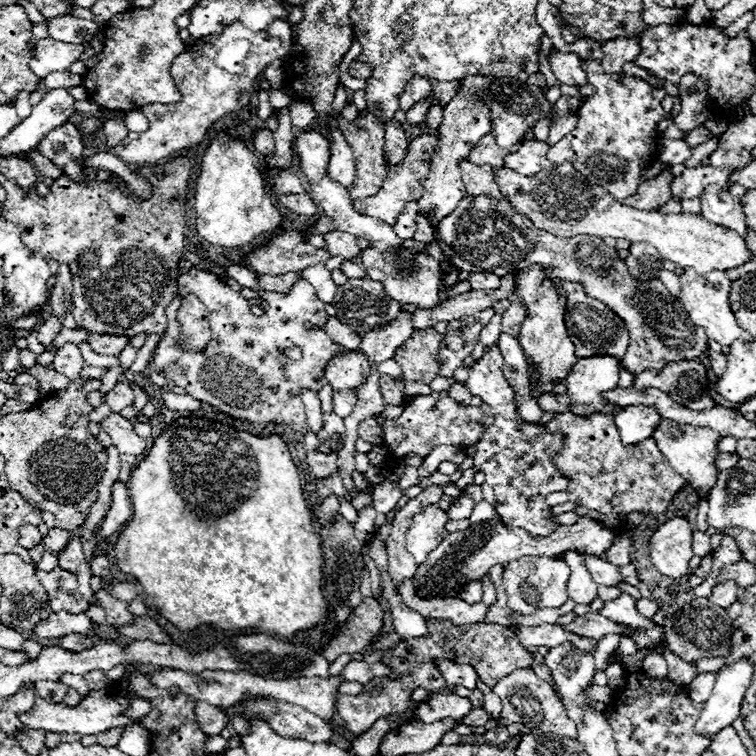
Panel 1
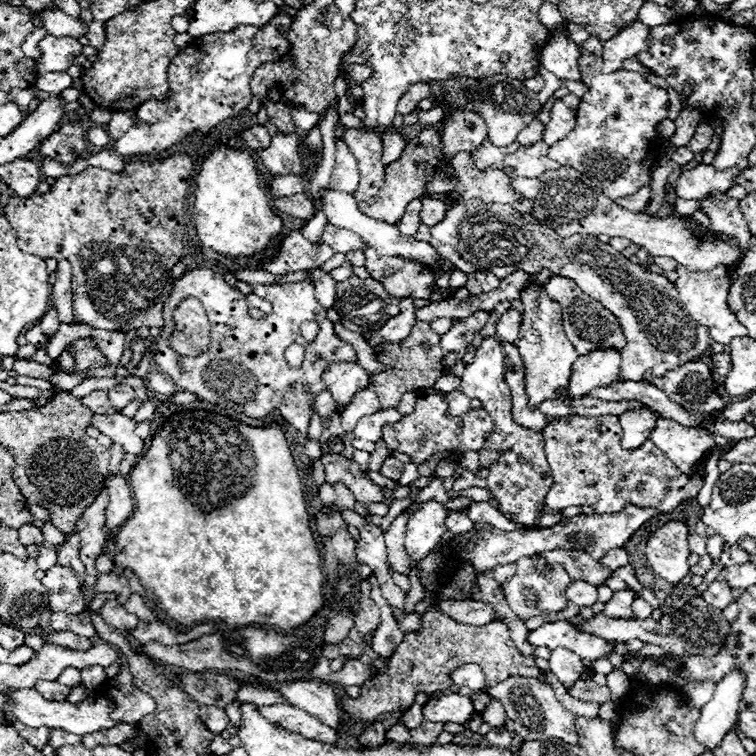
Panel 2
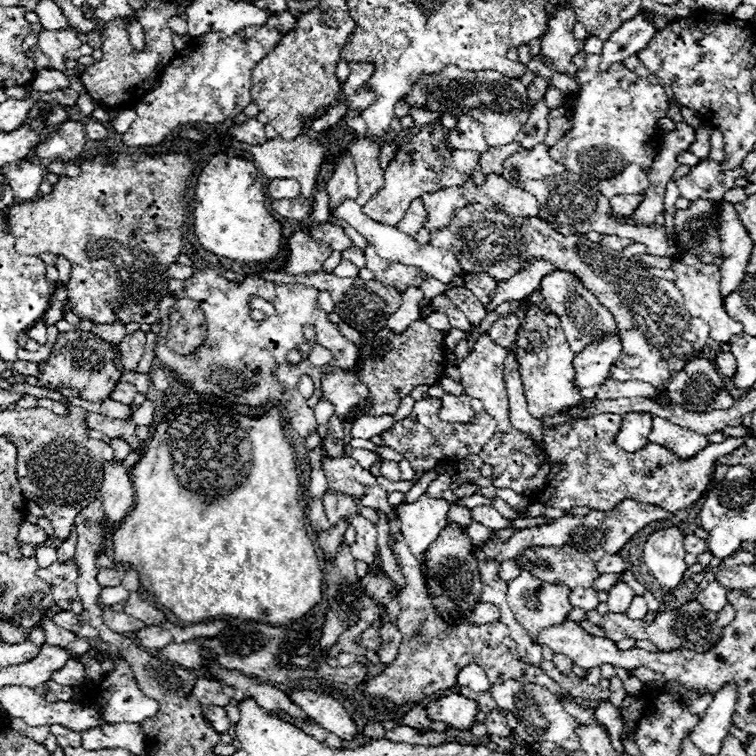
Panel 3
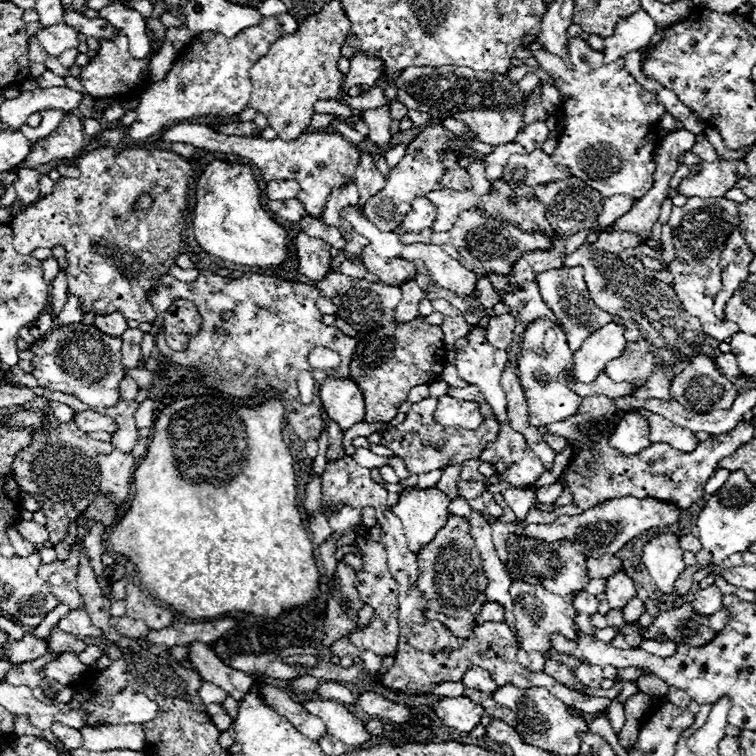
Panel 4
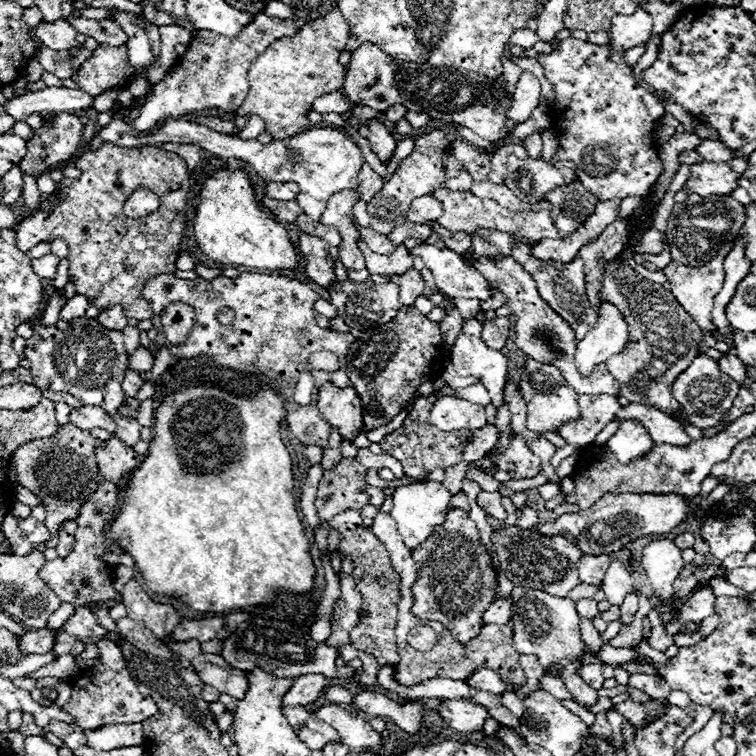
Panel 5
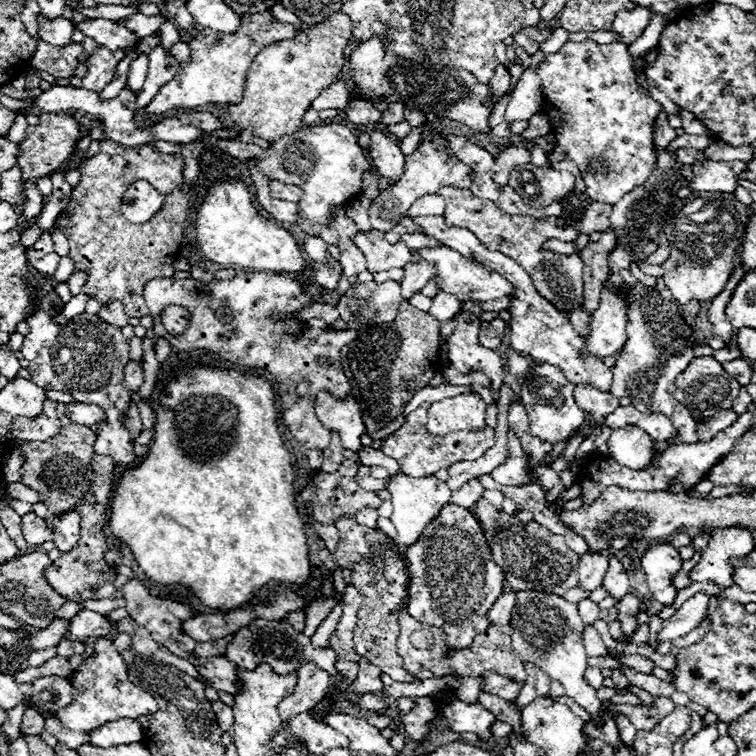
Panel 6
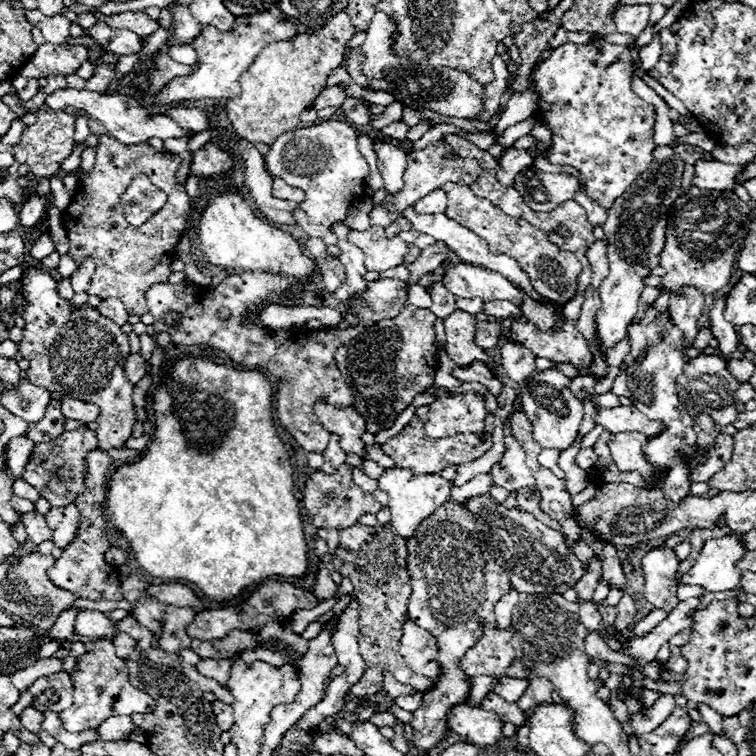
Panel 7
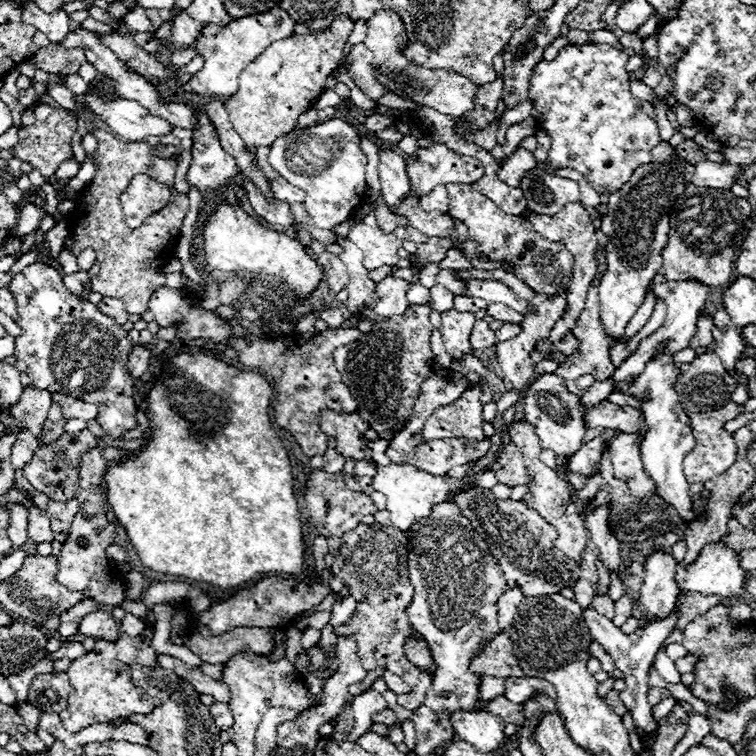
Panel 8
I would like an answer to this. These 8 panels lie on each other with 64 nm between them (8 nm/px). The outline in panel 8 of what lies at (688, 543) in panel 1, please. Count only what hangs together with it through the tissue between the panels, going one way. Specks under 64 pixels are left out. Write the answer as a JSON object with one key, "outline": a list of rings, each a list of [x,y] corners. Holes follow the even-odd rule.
{"outline":[[[654,552],[646,560],[644,582],[638,596],[638,606],[646,620],[662,620],[672,614],[680,588],[674,582],[678,562],[668,552]]]}

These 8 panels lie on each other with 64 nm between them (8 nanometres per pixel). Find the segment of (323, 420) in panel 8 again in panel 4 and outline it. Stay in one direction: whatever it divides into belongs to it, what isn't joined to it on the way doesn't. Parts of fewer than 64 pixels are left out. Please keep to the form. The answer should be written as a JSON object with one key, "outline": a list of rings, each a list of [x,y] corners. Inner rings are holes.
{"outline":[[[326,378],[320,384],[320,400],[322,410],[342,430],[348,430],[364,420],[364,396],[352,380]]]}

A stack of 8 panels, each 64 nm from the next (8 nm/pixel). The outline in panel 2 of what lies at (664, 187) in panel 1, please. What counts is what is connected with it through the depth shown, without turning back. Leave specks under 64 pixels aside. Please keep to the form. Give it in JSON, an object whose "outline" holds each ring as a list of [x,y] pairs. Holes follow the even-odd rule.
{"outline":[[[646,186],[646,188],[642,188],[642,192],[636,192],[634,196],[616,198],[614,202],[616,202],[618,206],[622,206],[624,210],[630,210],[630,212],[638,212],[638,210],[642,210],[642,208],[648,204],[648,200],[650,200],[650,188]]]}

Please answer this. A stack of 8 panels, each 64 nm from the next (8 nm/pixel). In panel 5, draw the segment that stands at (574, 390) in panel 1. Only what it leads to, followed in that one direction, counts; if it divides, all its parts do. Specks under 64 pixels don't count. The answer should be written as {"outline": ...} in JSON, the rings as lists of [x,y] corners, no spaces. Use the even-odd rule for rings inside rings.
{"outline":[[[602,302],[598,308],[598,322],[586,334],[584,340],[578,342],[576,348],[576,366],[582,374],[590,374],[590,370],[618,354],[628,342],[626,320],[622,312],[610,304]]]}

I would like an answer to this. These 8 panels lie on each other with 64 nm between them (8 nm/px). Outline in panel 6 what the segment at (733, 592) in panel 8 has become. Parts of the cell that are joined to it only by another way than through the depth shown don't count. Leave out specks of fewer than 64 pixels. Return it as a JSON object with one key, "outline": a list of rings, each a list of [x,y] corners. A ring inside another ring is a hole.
{"outline":[[[724,528],[710,536],[708,548],[702,552],[700,562],[690,572],[690,582],[714,582],[720,588],[734,586],[734,566],[728,562],[732,556],[744,558],[754,550],[750,530]]]}

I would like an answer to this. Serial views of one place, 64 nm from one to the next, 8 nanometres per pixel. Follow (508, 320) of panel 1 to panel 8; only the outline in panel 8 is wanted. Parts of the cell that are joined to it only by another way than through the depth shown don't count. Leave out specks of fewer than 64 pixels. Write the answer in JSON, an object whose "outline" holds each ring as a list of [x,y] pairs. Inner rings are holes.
{"outline":[[[476,320],[472,332],[470,332],[470,344],[474,350],[482,350],[482,348],[490,348],[496,344],[496,336],[494,332],[488,328],[488,322],[484,320]]]}

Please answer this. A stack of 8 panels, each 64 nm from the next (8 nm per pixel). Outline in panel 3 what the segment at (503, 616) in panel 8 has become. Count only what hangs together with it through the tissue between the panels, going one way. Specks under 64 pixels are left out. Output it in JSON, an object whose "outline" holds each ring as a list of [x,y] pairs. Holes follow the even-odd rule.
{"outline":[[[478,602],[474,608],[474,614],[468,618],[470,624],[486,624],[500,620],[500,608],[488,602]]]}

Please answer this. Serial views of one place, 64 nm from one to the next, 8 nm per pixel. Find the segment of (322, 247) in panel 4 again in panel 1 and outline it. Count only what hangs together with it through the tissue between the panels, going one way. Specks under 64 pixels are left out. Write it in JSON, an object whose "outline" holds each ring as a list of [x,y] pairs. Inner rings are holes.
{"outline":[[[296,230],[274,236],[268,244],[248,254],[250,264],[258,272],[272,276],[280,276],[286,272],[302,272],[304,268],[318,262],[328,262],[330,258],[332,254],[328,250],[308,244]]]}

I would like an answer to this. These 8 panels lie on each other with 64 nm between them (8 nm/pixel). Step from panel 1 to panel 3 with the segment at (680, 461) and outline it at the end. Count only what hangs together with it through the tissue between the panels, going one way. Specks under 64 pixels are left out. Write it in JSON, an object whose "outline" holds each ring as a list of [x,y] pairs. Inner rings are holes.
{"outline":[[[652,416],[652,420],[654,420],[652,442],[662,444],[664,448],[670,448],[680,458],[690,458],[702,446],[708,444],[708,438],[698,436],[698,432],[686,432],[686,428],[678,428],[670,424],[670,420],[662,420],[658,416]]]}

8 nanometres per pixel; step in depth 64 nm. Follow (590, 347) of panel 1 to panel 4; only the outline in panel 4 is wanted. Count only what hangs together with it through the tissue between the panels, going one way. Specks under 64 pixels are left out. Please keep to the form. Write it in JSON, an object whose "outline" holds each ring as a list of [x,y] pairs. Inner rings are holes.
{"outline":[[[574,266],[574,268],[556,268],[556,270],[546,270],[546,272],[536,272],[536,282],[542,294],[542,300],[546,302],[546,306],[556,314],[556,318],[562,322],[566,336],[568,336],[568,344],[572,350],[578,350],[582,340],[586,340],[594,330],[598,330],[602,324],[608,324],[612,320],[612,314],[600,310],[590,294],[588,288],[584,284],[584,270],[582,266]]]}

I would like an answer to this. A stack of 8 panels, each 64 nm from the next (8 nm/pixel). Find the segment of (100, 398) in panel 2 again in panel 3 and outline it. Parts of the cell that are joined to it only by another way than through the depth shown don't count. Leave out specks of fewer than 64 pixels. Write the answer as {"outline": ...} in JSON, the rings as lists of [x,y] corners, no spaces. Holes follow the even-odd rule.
{"outline":[[[68,397],[67,400],[68,402],[72,402],[74,406],[78,406],[78,408],[84,408],[86,411],[96,412],[112,418],[126,420],[132,416],[130,404],[123,404],[113,400],[108,400],[108,402],[104,402],[104,404],[88,404],[88,402],[74,397]]]}

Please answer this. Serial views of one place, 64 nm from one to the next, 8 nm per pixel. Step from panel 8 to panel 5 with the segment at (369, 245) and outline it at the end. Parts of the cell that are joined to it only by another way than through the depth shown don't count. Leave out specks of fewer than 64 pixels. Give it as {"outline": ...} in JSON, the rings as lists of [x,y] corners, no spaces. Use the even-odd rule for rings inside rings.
{"outline":[[[358,240],[358,248],[366,258],[366,268],[370,274],[404,274],[412,266],[412,254],[404,246],[396,246],[392,254],[372,252],[364,240]]]}

